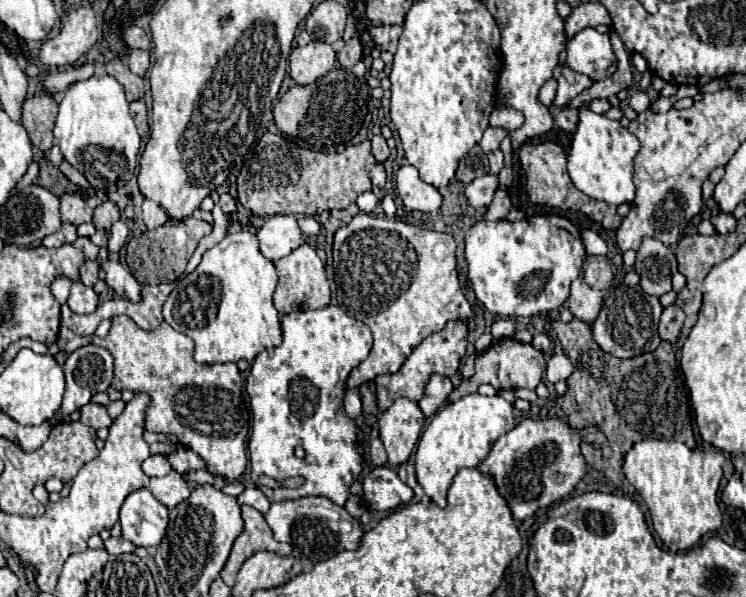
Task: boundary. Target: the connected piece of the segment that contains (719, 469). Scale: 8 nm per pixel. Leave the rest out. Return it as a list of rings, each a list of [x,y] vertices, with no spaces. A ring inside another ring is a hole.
[[[657,438],[635,442],[627,452],[623,472],[645,500],[653,528],[671,552],[689,550],[703,534],[721,526],[717,490],[723,478],[723,462],[725,456],[714,447],[689,449],[683,442]]]

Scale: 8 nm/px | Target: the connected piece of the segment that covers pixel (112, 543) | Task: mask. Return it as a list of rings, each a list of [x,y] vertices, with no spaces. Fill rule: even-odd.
[[[109,538],[105,542],[105,550],[109,554],[113,554],[113,556],[119,556],[123,552],[135,552],[135,544],[129,542],[129,540],[125,540],[125,538]]]

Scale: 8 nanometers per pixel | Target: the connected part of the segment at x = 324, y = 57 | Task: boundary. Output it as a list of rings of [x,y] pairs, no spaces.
[[[317,40],[317,42],[309,42],[307,46],[295,48],[295,50],[291,52],[291,58],[289,58],[289,74],[291,74],[291,78],[295,80],[295,84],[299,84],[299,86],[309,86],[309,84],[313,84],[315,80],[323,78],[323,76],[333,68],[333,64],[335,64],[335,50],[333,50],[329,44]]]

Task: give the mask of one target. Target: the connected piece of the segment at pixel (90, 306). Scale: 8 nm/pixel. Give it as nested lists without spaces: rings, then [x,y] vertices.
[[[73,282],[71,296],[69,296],[67,304],[77,314],[91,314],[91,312],[95,312],[99,298],[93,292],[93,288],[87,288],[83,282]]]

